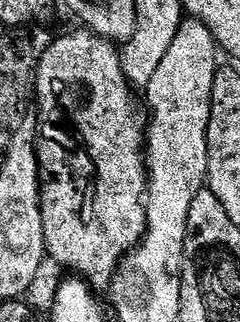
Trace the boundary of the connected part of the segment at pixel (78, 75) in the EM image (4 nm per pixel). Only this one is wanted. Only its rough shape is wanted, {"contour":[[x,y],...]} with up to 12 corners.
{"contour":[[120,49],[39,54],[45,252],[94,288],[145,234]]}

